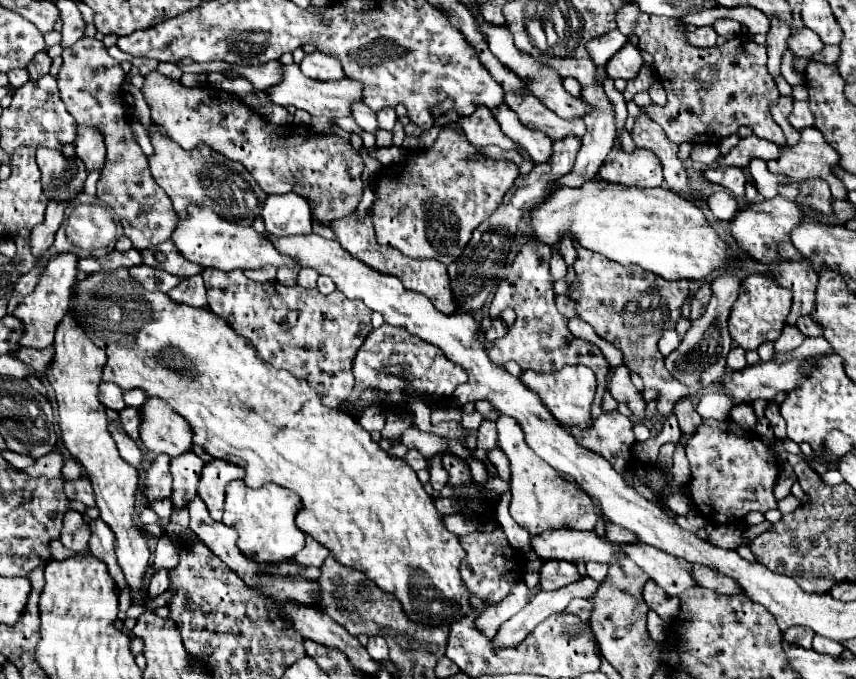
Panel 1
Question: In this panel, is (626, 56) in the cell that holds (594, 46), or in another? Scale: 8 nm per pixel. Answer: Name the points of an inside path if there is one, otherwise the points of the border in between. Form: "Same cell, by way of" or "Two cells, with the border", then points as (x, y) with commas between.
Two cells, with the border (602, 70), (609, 62), (609, 59), (628, 40)

